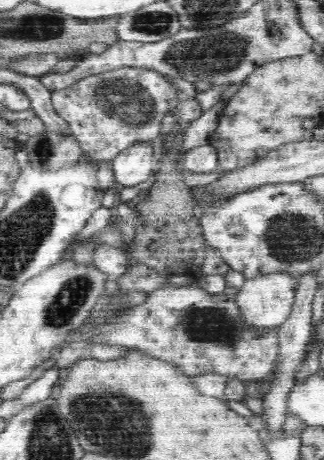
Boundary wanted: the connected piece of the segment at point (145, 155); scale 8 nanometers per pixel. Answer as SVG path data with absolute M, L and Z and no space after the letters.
M137 143L121 151L110 163L118 187L132 187L146 181L154 171L152 143Z

